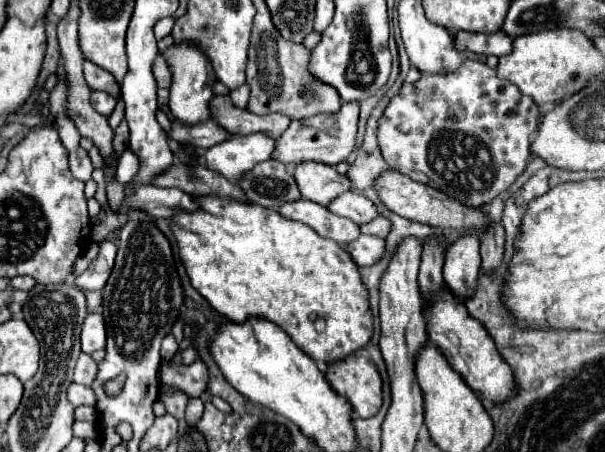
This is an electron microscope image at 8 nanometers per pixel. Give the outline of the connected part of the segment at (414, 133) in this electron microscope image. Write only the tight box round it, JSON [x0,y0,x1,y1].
[377,59,539,207]

